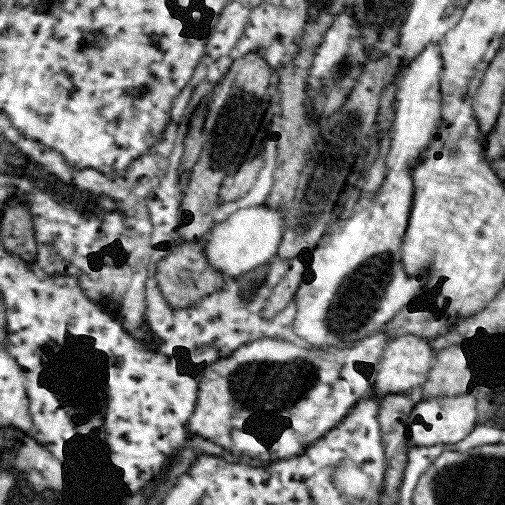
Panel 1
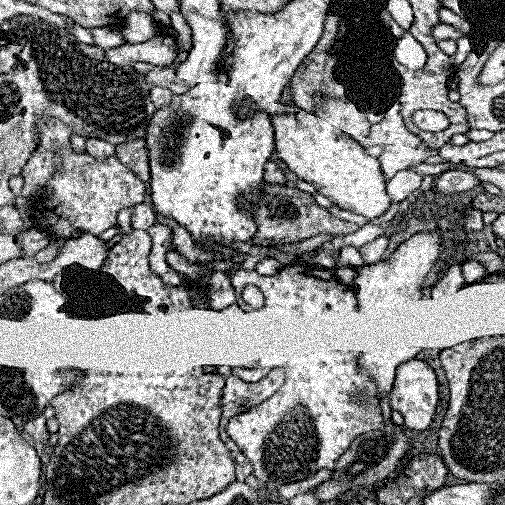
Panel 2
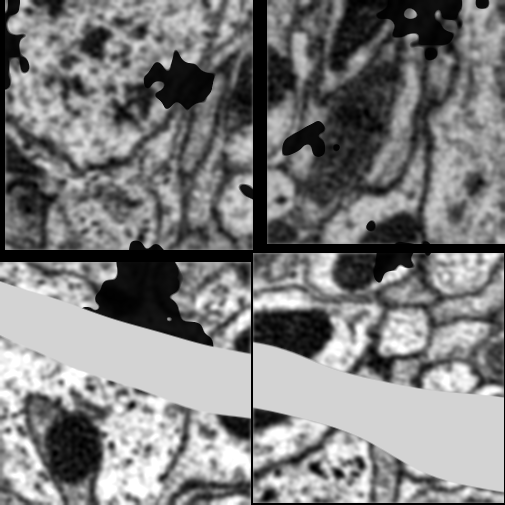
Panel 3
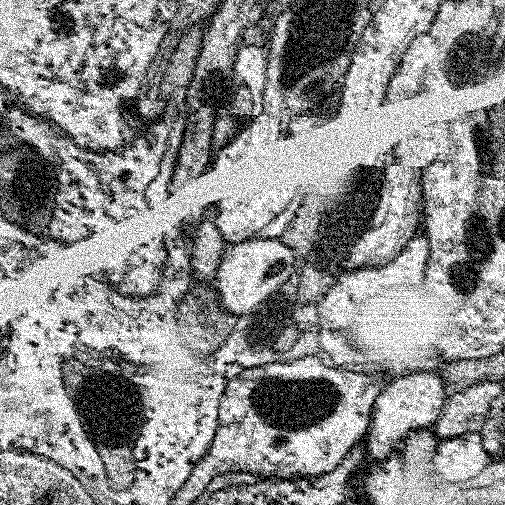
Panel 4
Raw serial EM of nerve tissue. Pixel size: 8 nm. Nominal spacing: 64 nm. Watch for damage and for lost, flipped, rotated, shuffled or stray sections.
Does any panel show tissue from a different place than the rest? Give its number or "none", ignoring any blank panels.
2

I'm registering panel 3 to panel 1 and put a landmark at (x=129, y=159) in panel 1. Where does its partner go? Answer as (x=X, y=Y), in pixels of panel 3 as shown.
(x=136, y=150)

